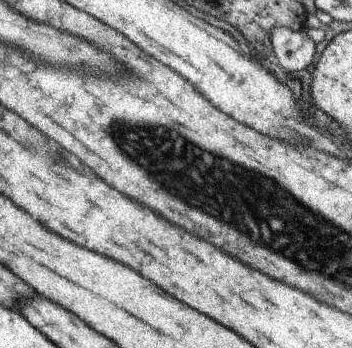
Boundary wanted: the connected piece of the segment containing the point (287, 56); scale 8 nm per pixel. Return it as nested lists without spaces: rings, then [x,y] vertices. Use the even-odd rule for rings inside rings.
[[[304,26],[303,30],[298,32],[278,27],[272,32],[273,54],[278,56],[280,64],[290,72],[306,68],[314,58],[317,44],[304,33],[307,28]]]

